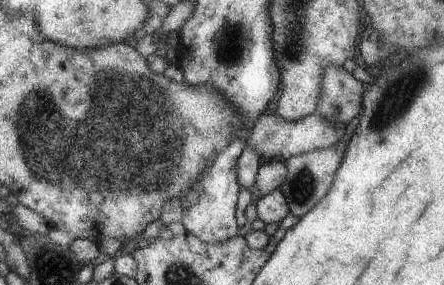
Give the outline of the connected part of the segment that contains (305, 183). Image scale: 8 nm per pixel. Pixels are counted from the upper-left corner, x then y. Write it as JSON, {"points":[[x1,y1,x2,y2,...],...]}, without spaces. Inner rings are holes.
{"points":[[329,147,299,153,284,160,286,171,284,172,283,182,278,186,278,189,288,204,289,213,297,218,302,217,325,196,336,170,342,163,343,155,343,150,338,151,334,147]]}

